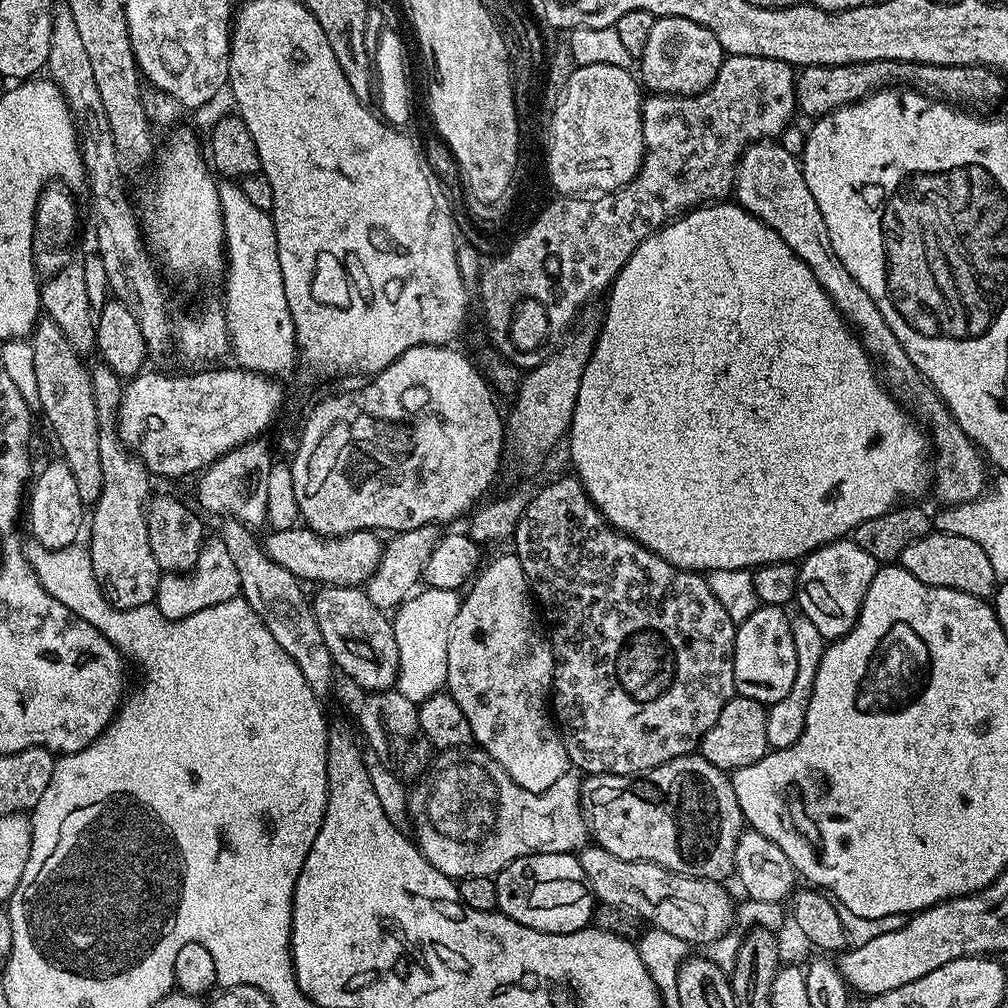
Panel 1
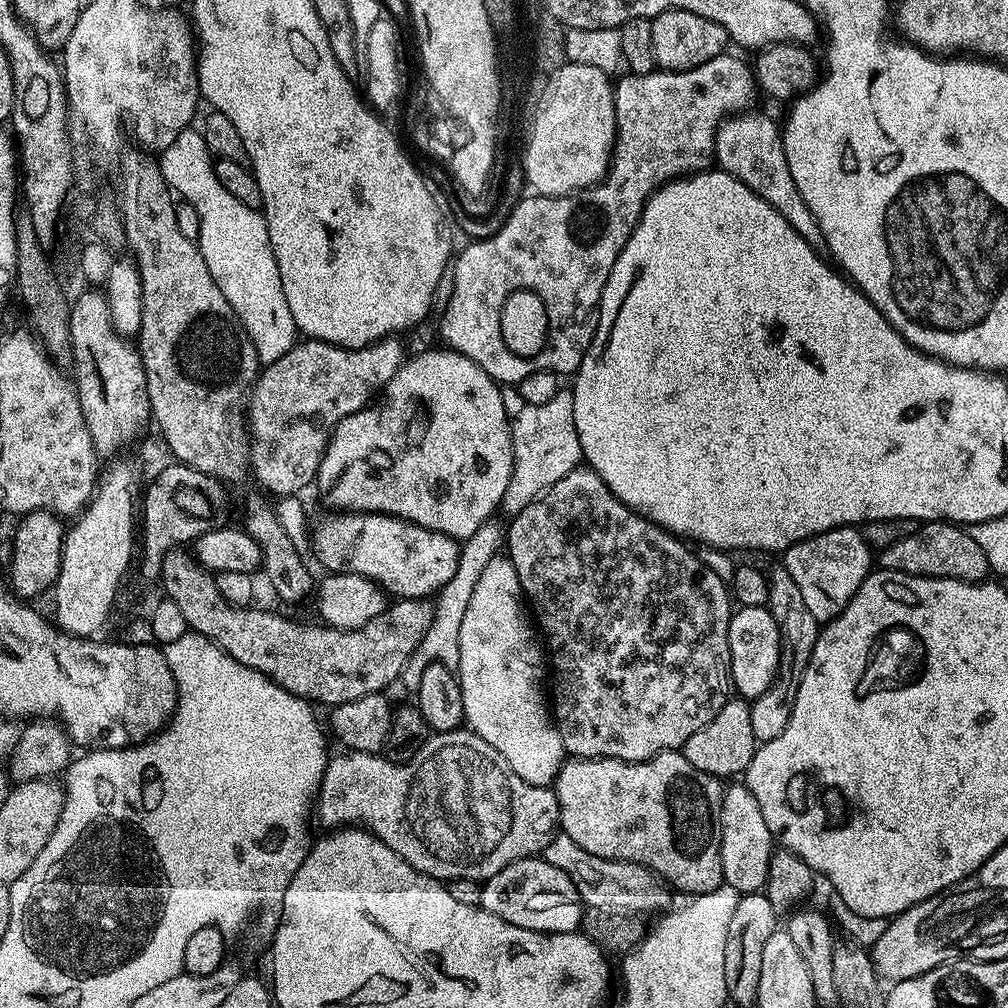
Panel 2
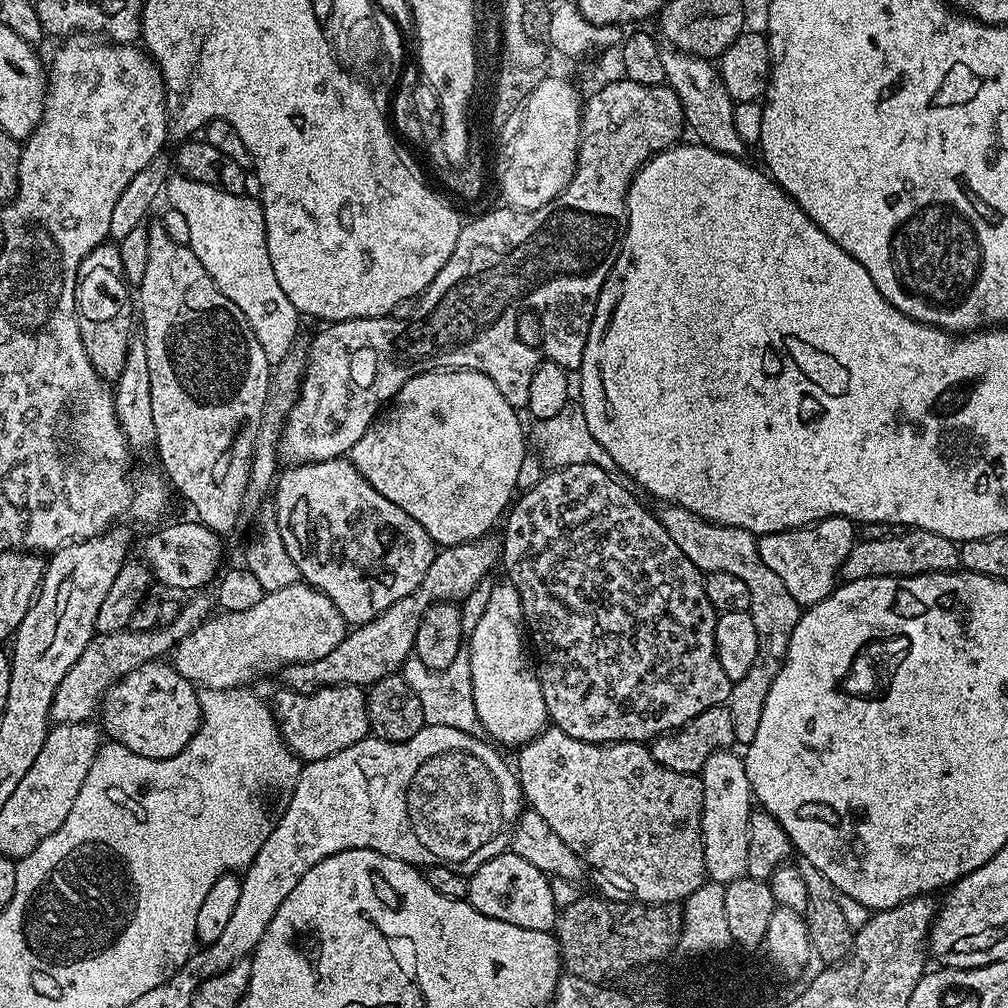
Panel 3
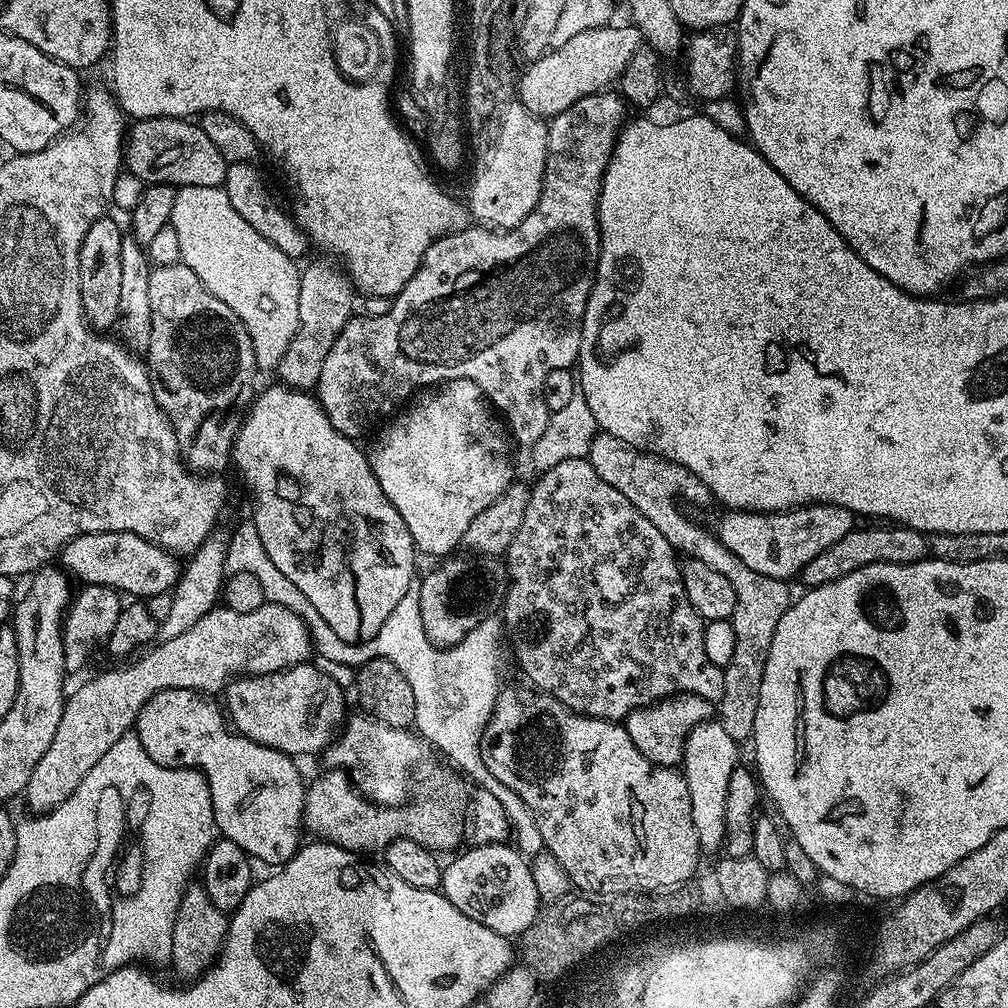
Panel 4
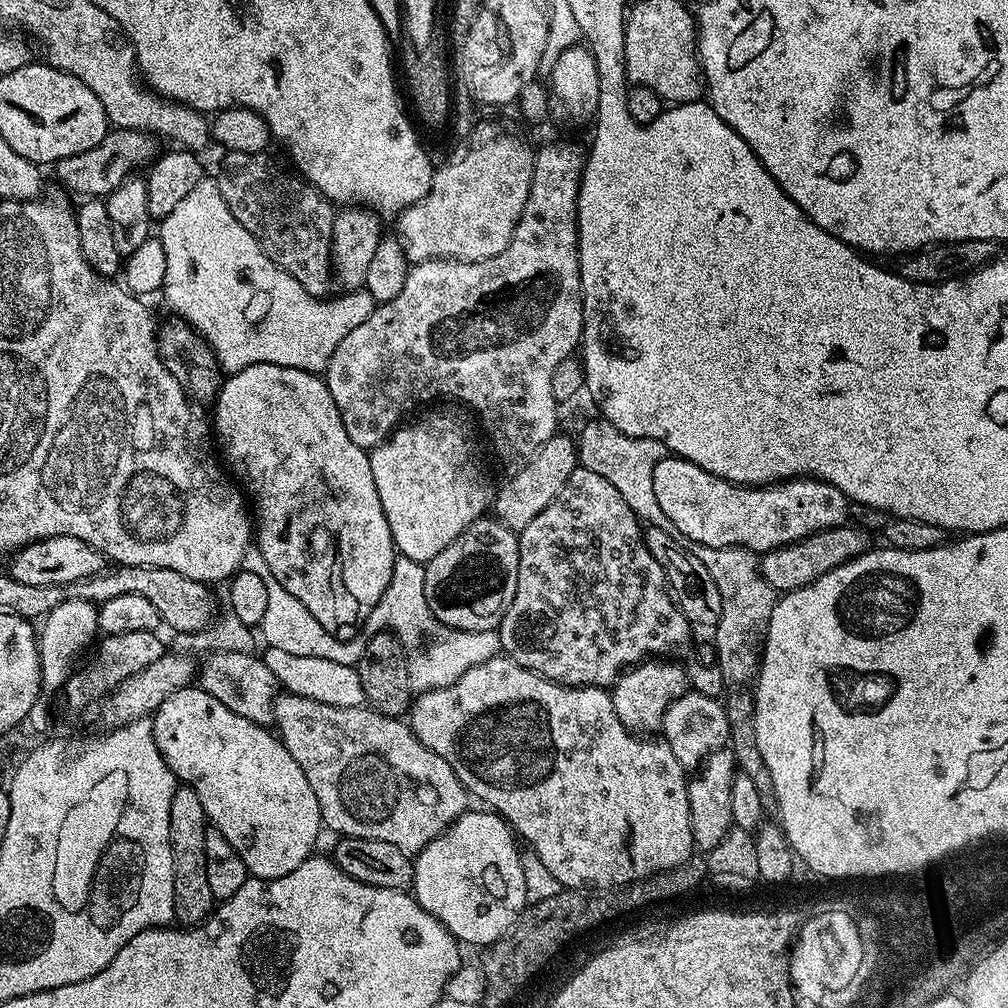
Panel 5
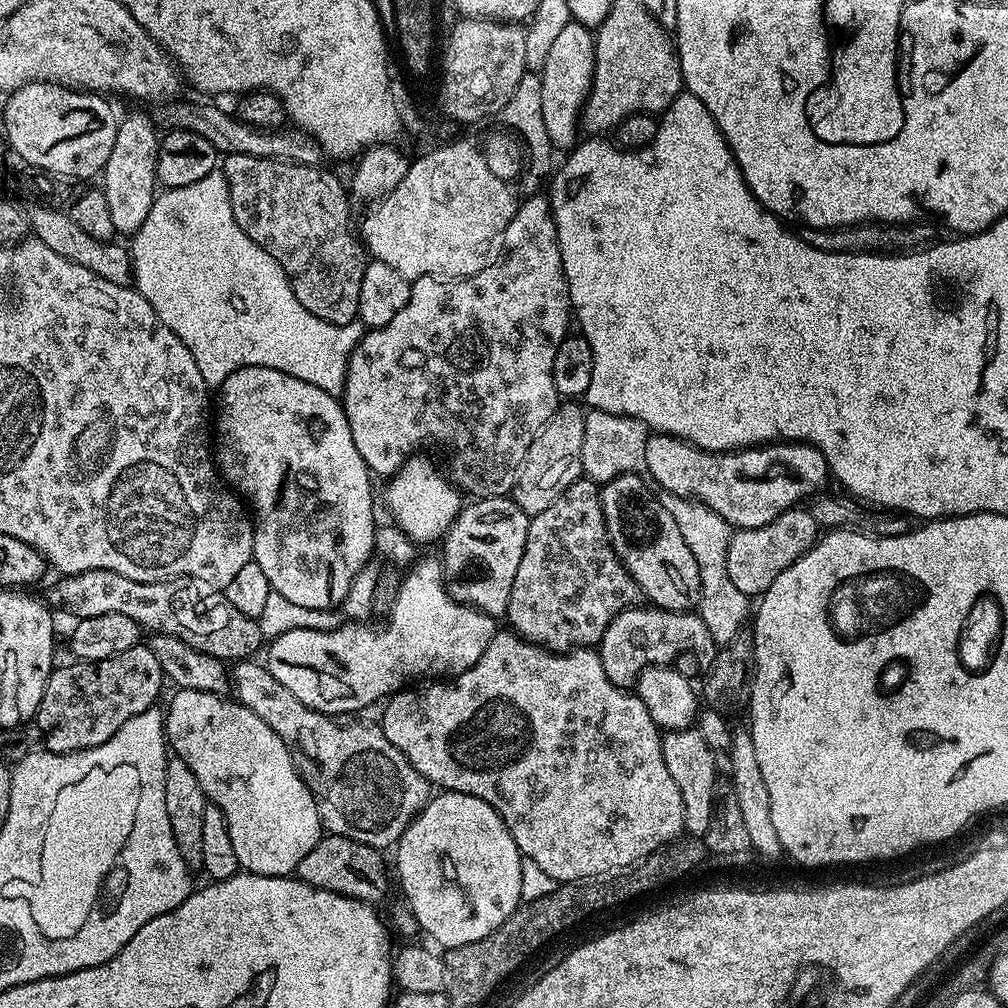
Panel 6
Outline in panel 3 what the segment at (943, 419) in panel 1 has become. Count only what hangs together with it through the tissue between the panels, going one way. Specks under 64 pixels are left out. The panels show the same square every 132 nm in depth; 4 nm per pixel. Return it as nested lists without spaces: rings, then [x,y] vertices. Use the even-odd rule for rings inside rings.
[[[671,46],[661,47],[662,70],[667,87],[678,94],[678,102],[684,111],[684,122],[687,131],[693,132],[699,143],[707,148],[718,150],[727,156],[743,157],[744,140],[736,129],[736,112],[734,101],[720,78],[717,65],[703,56],[691,56],[688,52],[680,52]]]

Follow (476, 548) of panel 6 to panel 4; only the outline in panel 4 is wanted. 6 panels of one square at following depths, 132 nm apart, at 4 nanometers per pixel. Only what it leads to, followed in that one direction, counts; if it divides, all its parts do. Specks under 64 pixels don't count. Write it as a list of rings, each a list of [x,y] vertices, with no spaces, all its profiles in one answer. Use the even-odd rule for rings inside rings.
[[[479,554],[460,555],[437,563],[440,565],[425,580],[419,581],[422,630],[426,630],[426,638],[439,648],[462,642],[462,638],[485,618],[496,616],[502,597],[508,592],[508,566],[503,559]]]

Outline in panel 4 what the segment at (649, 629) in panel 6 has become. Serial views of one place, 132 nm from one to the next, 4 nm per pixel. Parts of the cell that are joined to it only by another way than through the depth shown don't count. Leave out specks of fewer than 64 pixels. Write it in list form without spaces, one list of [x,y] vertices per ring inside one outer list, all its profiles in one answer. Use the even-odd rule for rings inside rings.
[[[680,692],[676,696],[667,696],[657,704],[647,704],[625,716],[622,723],[630,742],[638,746],[638,754],[651,764],[663,768],[676,768],[684,759],[684,740],[699,724],[709,723],[714,716],[713,701],[695,696],[689,692]]]

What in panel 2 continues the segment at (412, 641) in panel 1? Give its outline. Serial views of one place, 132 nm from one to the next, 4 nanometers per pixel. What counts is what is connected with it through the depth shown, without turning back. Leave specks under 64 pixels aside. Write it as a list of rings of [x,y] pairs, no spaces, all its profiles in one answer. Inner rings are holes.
[[[493,518],[482,522],[470,538],[466,538],[460,544],[459,566],[454,578],[447,583],[446,587],[437,593],[434,600],[432,620],[427,628],[419,645],[415,648],[414,654],[403,668],[401,685],[405,685],[408,691],[414,692],[421,684],[422,674],[425,673],[426,666],[432,664],[444,664],[449,671],[456,671],[458,664],[458,633],[462,626],[463,615],[466,614],[467,603],[474,592],[475,583],[486,568],[490,558],[501,555],[506,544],[506,536],[502,531],[502,524],[499,519]]]

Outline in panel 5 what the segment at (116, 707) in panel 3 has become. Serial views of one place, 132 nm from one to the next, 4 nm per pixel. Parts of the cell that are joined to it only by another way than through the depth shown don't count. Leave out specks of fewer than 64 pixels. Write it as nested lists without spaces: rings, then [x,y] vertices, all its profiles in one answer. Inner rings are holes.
[[[199,686],[180,688],[174,694],[170,694],[170,698],[166,698],[166,702],[162,702],[162,706],[158,706],[150,717],[150,735],[154,738],[154,742],[162,754],[164,765],[176,775],[176,779],[181,785],[196,791],[199,800],[202,801],[202,810],[209,825],[222,830],[226,842],[230,842],[230,846],[234,846],[234,850],[238,850],[238,854],[246,862],[249,873],[257,880],[282,878],[286,874],[290,874],[292,868],[302,866],[302,862],[313,855],[315,848],[312,847],[315,846],[320,832],[322,833],[318,798],[314,798],[314,790],[310,790],[310,782],[306,782],[306,774],[302,774],[302,766],[298,766],[298,762],[294,762],[294,758],[290,758],[286,746],[281,744],[271,731],[269,731],[270,733],[268,731],[269,729],[265,725],[250,722],[246,718],[242,718],[242,714],[234,714],[234,710],[226,710],[226,706],[222,706],[222,702],[218,702],[218,698],[214,698]]]

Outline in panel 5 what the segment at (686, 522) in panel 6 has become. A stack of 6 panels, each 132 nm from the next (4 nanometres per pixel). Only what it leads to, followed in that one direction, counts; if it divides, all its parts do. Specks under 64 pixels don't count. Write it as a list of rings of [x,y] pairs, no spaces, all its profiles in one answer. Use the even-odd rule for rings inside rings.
[[[697,544],[691,549],[691,551],[694,554],[694,558],[698,558],[702,562],[702,566],[706,566],[706,570],[710,570],[710,578],[714,578],[714,583],[718,585],[718,594],[722,594],[722,618],[716,623],[714,629],[714,635],[716,635],[716,640],[714,639],[714,647],[716,650],[716,664],[718,665],[720,671],[723,672],[725,681],[727,681],[729,685],[751,685],[753,681],[755,681],[756,677],[760,675],[760,657],[762,655],[762,649],[764,647],[764,639],[766,638],[766,634],[768,633],[768,627],[770,626],[770,614],[774,614],[774,606],[776,605],[778,594],[770,586],[770,582],[766,582],[764,580],[763,574],[760,573],[757,557],[747,550],[741,550],[738,548],[711,548],[710,546],[706,546],[705,544]]]

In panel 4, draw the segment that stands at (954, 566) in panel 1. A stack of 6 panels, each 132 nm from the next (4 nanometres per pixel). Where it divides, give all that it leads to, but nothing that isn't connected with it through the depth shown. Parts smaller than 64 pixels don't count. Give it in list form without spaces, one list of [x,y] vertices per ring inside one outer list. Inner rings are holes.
[[[880,526],[884,528],[860,528],[853,527],[846,534],[846,538],[838,538],[834,546],[822,550],[818,558],[806,562],[806,566],[800,571],[799,583],[804,583],[805,589],[817,588],[826,582],[834,582],[846,574],[854,574],[854,570],[862,570],[862,566],[874,566],[875,564],[909,564],[925,559],[929,555],[929,537],[925,533],[905,528],[903,526]]]

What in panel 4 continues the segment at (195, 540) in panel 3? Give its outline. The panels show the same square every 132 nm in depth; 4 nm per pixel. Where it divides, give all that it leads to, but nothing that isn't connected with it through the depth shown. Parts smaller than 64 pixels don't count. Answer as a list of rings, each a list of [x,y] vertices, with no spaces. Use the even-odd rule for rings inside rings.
[[[95,532],[82,534],[64,545],[58,553],[58,564],[73,581],[80,580],[81,585],[97,584],[114,588],[128,598],[147,598],[163,592],[171,593],[182,571],[182,564],[173,553],[167,552],[161,544],[151,544],[146,538],[129,532]]]

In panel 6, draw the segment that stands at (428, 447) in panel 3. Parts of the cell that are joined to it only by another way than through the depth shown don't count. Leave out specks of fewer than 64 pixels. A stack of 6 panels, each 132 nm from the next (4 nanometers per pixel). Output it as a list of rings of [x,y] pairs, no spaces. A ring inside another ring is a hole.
[[[420,458],[409,459],[398,469],[396,475],[387,481],[388,508],[392,511],[391,523],[402,529],[417,545],[423,546],[431,540],[439,541],[448,531],[461,510],[462,496],[441,471],[439,474],[434,467],[416,459]]]

